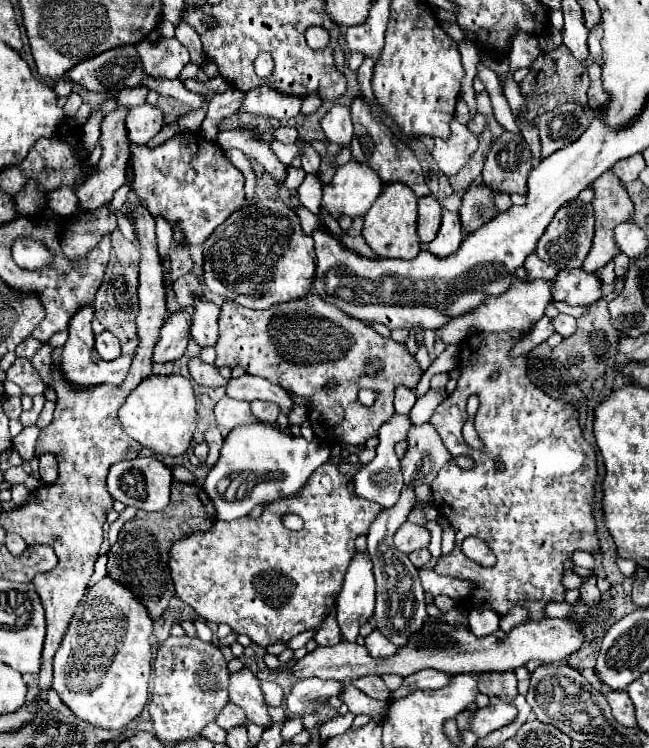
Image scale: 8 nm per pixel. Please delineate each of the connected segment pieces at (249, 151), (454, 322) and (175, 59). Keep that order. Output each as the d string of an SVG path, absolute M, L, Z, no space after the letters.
M235 129L235 131L221 131L217 135L217 143L221 145L223 151L235 147L241 149L245 153L247 159L259 161L265 171L269 171L269 175L275 181L283 179L283 173L287 171L287 165L283 165L277 155L273 153L271 145L267 141L263 141L263 135L259 131L249 131L249 129Z
M555 277L553 279L533 279L533 281L511 281L511 287L501 293L501 295L487 295L485 301L471 309L465 315L453 317L447 325L441 325L437 329L437 335L441 339L441 343L445 345L457 345L461 343L467 335L471 335L473 331L507 331L507 329L519 329L523 333L531 331L531 327L539 321L539 317L543 317L547 303L553 299L551 297L551 289L553 289Z
M175 37L159 39L157 43L141 41L135 45L143 63L143 71L149 77L177 79L181 69L189 63L189 51Z

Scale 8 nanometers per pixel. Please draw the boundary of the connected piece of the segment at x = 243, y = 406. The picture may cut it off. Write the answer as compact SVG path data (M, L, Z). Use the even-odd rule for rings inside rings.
M223 397L217 405L215 405L215 417L217 423L223 431L233 431L235 427L241 425L251 425L257 423L259 419L251 413L249 409L249 401L237 401L231 397Z

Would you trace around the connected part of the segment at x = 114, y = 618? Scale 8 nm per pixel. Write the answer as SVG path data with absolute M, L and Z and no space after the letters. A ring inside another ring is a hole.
M103 577L79 603L79 609L55 653L53 661L53 689L61 701L83 721L101 729L121 729L129 725L147 703L147 683L151 673L151 637L153 621L147 617L147 609L135 601L129 589L123 589L117 581Z

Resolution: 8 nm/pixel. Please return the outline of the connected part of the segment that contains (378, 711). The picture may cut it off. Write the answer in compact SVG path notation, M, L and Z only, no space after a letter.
M347 683L347 685L343 687L343 691L341 691L339 697L341 697L341 701L349 707L349 711L351 711L353 715L365 713L365 715L369 715L373 721L381 721L385 709L387 709L387 703L385 703L385 701L375 701L375 699L367 697L365 693L361 693L361 691L359 691L355 685L351 685L351 683Z

